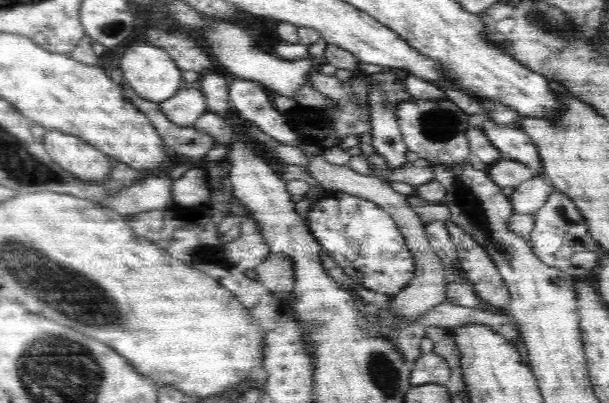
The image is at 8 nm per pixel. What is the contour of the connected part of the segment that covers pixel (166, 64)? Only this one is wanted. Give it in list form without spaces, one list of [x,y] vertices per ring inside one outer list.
[[[135,43],[123,53],[120,63],[116,75],[121,75],[118,78],[129,83],[140,98],[159,103],[173,97],[175,91],[181,89],[181,81],[183,81],[181,69],[161,47],[151,43]]]

